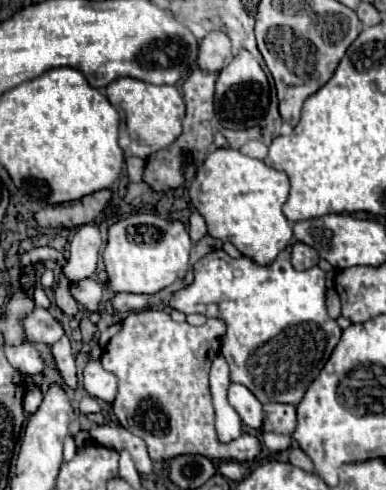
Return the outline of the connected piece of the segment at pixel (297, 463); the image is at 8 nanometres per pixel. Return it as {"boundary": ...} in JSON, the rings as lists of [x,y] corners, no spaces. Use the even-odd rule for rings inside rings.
{"boundary":[[[294,447],[294,449],[290,451],[290,463],[292,463],[294,467],[302,469],[302,471],[308,471],[308,473],[312,473],[312,471],[314,471],[310,457],[308,457],[302,449],[298,449],[298,447]]]}

